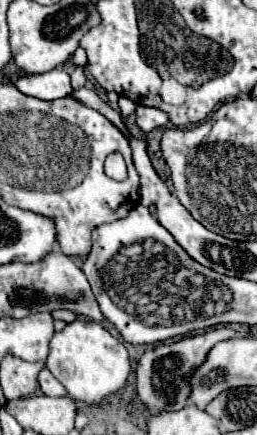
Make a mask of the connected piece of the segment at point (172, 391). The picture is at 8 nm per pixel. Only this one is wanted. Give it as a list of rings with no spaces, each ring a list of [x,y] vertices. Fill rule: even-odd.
[[[229,327],[221,329],[209,329],[203,335],[193,335],[193,337],[183,337],[175,343],[169,345],[157,345],[153,349],[147,349],[143,357],[139,359],[137,365],[137,397],[143,403],[143,407],[155,415],[163,411],[179,411],[187,405],[189,395],[191,395],[191,383],[189,377],[195,373],[199,365],[205,363],[207,353],[213,349],[215,343],[227,341],[237,337],[237,331]]]

